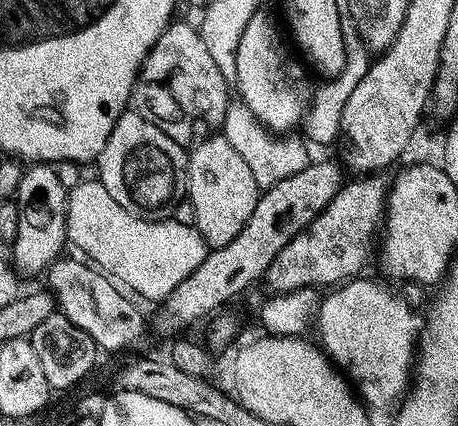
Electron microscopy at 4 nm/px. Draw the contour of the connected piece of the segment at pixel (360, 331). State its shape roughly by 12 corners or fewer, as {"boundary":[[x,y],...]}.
{"boundary":[[366,275],[316,310],[322,349],[374,409],[412,384],[420,317]]}

